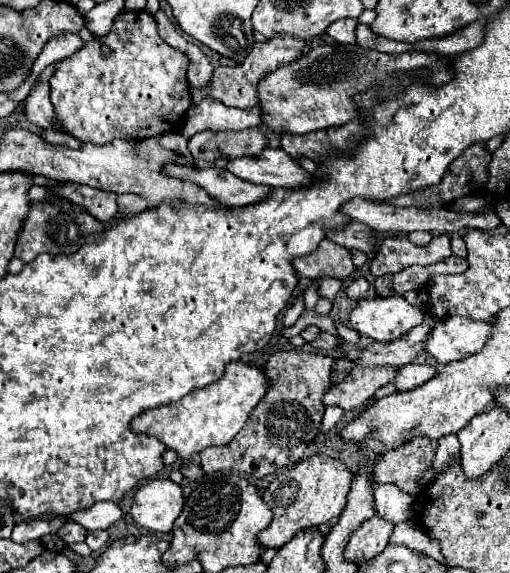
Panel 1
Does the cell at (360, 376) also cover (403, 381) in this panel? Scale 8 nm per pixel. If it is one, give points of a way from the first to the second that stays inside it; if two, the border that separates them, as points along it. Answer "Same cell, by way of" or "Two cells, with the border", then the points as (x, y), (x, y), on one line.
Two cells, with the border (373, 400), (374, 394), (381, 387), (384, 387), (385, 385), (387, 385), (387, 383), (393, 381), (394, 376), (396, 376), (397, 371), (400, 368)

